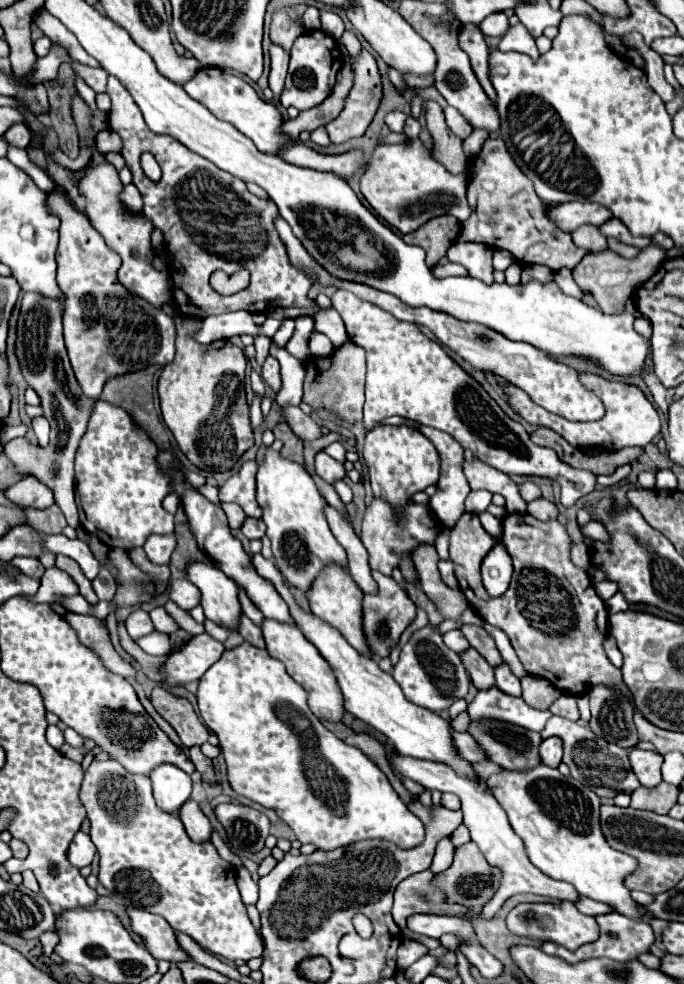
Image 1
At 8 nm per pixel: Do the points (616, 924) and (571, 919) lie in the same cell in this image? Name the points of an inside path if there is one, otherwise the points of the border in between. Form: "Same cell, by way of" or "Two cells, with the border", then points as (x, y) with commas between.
Two cells, with the border (543, 944), (552, 942), (554, 945), (561, 945), (567, 948), (567, 950), (573, 951), (583, 944), (598, 940), (599, 929), (595, 917)

